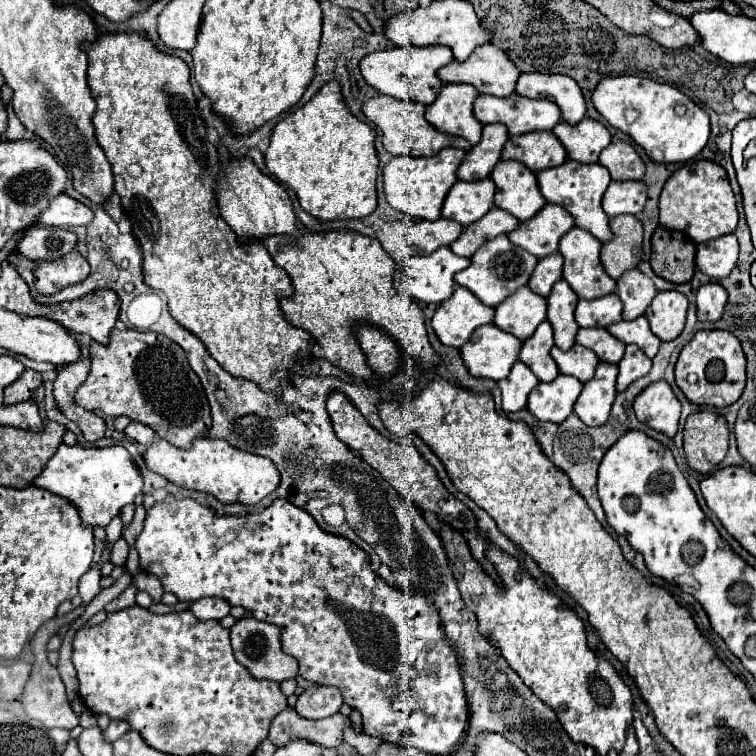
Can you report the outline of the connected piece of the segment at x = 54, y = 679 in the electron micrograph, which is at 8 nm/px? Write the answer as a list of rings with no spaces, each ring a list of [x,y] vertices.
[[[82,604],[68,615],[63,616],[63,618],[51,618],[49,622],[45,622],[45,624],[37,630],[35,638],[31,640],[33,654],[35,654],[35,662],[33,662],[33,670],[31,670],[29,682],[27,682],[27,686],[25,686],[25,692],[23,692],[23,696],[21,696],[21,702],[23,702],[25,712],[27,712],[31,718],[39,720],[45,728],[65,728],[65,730],[71,730],[71,728],[75,728],[75,726],[79,724],[79,716],[71,710],[69,700],[67,700],[67,696],[65,696],[65,684],[61,682],[57,668],[51,666],[49,660],[47,660],[47,650],[45,650],[45,646],[47,646],[49,638],[51,638],[53,634],[57,634],[57,630],[59,630],[61,626],[81,616],[85,608],[86,606]]]

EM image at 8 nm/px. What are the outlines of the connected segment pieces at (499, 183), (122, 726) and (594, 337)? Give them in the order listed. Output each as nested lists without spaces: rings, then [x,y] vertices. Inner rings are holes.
[[[499,160],[499,164],[491,170],[489,178],[495,182],[495,206],[499,206],[499,208],[507,210],[509,214],[513,214],[519,222],[525,222],[529,218],[533,218],[547,204],[547,200],[539,192],[535,174],[527,166],[523,166],[523,162]]]
[[[111,720],[111,724],[103,730],[103,738],[105,738],[107,742],[115,742],[115,740],[121,738],[127,730],[129,730],[127,722],[123,722],[123,720]]]
[[[579,328],[575,342],[593,350],[599,360],[611,364],[617,364],[625,352],[625,344],[613,338],[605,328]]]

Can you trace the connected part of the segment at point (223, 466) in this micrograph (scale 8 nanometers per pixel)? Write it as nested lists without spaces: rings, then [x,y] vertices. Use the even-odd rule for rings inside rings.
[[[203,436],[197,438],[187,450],[171,446],[171,482],[181,488],[207,492],[223,504],[257,504],[277,490],[281,476],[269,458],[237,450],[223,440]]]

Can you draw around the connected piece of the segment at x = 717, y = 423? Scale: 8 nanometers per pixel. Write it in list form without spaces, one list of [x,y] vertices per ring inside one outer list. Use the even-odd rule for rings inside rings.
[[[709,410],[695,412],[687,418],[683,432],[687,464],[701,474],[713,472],[725,458],[729,446],[729,428],[725,416]]]

